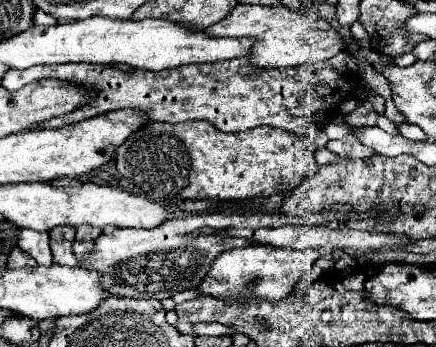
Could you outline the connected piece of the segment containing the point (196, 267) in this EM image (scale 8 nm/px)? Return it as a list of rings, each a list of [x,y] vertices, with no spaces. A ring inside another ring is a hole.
[[[203,213],[203,215],[189,215],[189,217],[179,217],[179,219],[171,219],[159,227],[153,227],[153,229],[117,229],[117,233],[113,235],[101,235],[97,241],[95,241],[95,249],[91,251],[91,257],[83,257],[83,261],[79,261],[79,267],[81,269],[95,269],[97,273],[101,273],[101,281],[103,281],[103,289],[111,289],[111,295],[117,295],[117,297],[133,297],[133,299],[157,299],[157,301],[163,301],[167,297],[173,297],[175,293],[179,291],[185,291],[185,289],[193,289],[195,285],[199,285],[199,281],[205,277],[211,261],[221,253],[221,251],[227,251],[227,249],[233,249],[237,247],[245,247],[245,245],[259,245],[264,243],[257,243],[257,241],[247,241],[247,239],[235,239],[235,237],[221,237],[221,235],[197,235],[197,237],[191,237],[189,233],[193,233],[195,229],[201,229],[201,227],[211,227],[211,229],[229,229],[229,227],[281,227],[291,223],[285,215],[279,215],[279,213],[273,213],[273,215],[267,215],[267,213],[258,213],[251,215],[221,215],[221,213]]]

